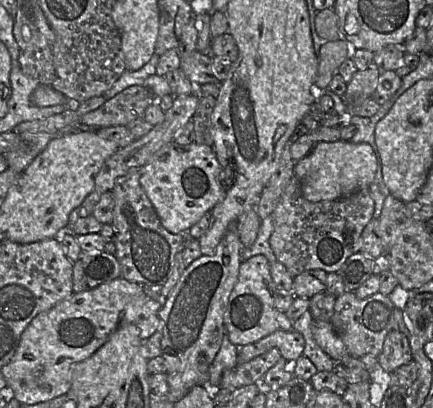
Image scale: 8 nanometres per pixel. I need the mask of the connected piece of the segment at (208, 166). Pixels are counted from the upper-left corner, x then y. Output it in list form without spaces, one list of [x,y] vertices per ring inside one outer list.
[[[170,142],[159,149],[142,169],[140,184],[161,224],[171,233],[185,234],[225,197],[226,189],[219,176],[223,167],[216,158],[213,146]]]

